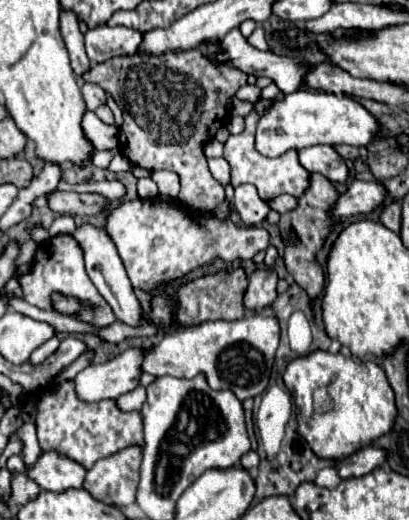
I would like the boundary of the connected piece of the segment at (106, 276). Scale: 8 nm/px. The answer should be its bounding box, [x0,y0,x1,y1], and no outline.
[74,224,142,326]

